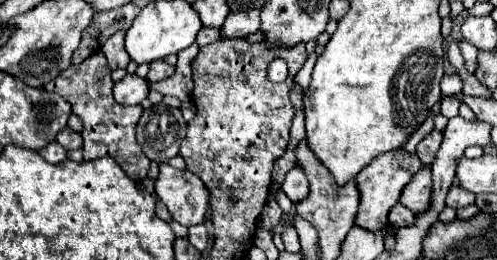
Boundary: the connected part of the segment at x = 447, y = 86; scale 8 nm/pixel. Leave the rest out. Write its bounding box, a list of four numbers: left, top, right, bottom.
[442,72,464,96]

